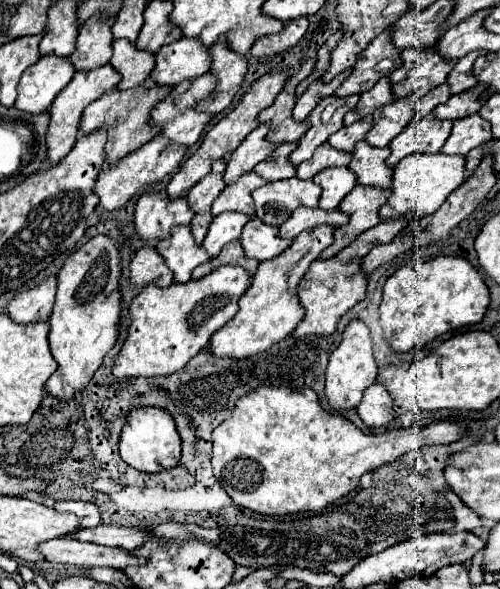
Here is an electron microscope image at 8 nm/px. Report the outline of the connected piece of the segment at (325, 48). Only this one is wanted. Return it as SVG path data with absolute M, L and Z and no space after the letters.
M342 31L330 35L328 41L318 49L318 63L316 63L314 71L312 71L312 73L310 73L300 85L298 85L298 89L296 89L296 95L298 95L298 97L308 89L308 85L310 85L312 81L316 81L316 79L320 79L320 77L324 75L324 71L328 69L328 63L330 63L330 53L332 53L332 49L336 47L336 43L338 43L340 39L342 39Z

